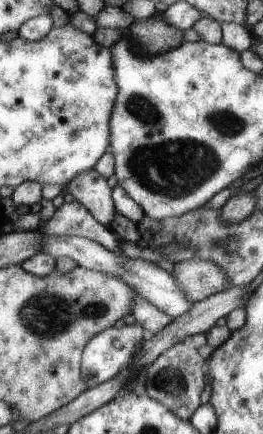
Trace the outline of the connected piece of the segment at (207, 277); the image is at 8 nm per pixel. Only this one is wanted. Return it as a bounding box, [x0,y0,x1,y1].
[170,261,229,303]

